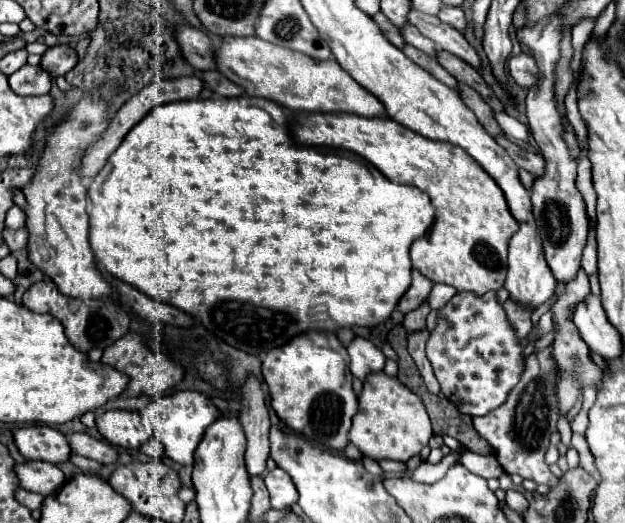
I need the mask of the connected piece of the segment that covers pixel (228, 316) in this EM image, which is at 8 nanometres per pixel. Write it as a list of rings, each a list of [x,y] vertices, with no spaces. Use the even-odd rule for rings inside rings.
[[[260,97],[194,99],[166,103],[152,109],[132,131],[128,131],[124,143],[120,143],[120,147],[108,157],[106,167],[88,187],[90,245],[98,267],[114,279],[154,297],[156,301],[178,307],[200,319],[210,333],[250,355],[264,355],[266,351],[280,347],[292,337],[310,329],[336,329],[354,325],[372,327],[380,321],[386,321],[398,299],[404,295],[404,289],[410,287],[412,263],[408,251],[412,241],[422,237],[432,225],[432,203],[418,187],[392,183],[366,161],[352,161],[335,153],[322,152],[322,149],[296,145],[290,135],[290,119],[292,115],[286,113],[284,107]]]

